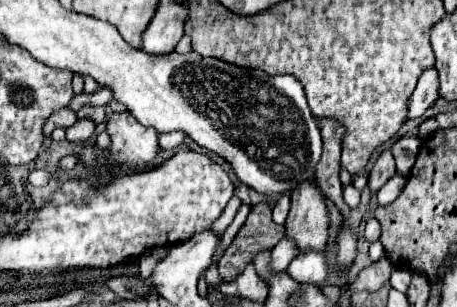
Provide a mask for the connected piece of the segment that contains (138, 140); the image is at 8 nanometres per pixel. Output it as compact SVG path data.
M128 111L114 113L110 117L110 139L112 147L108 151L100 151L92 143L86 143L78 159L88 165L102 165L110 161L142 167L152 163L160 149L158 131L154 131L152 127L142 127Z

